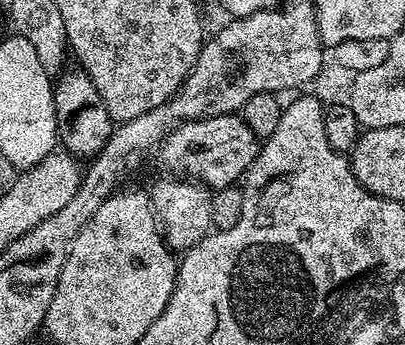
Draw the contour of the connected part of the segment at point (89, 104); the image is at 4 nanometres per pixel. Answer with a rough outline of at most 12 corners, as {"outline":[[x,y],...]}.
{"outline":[[80,68],[53,83],[60,145],[91,160],[115,125]]}

